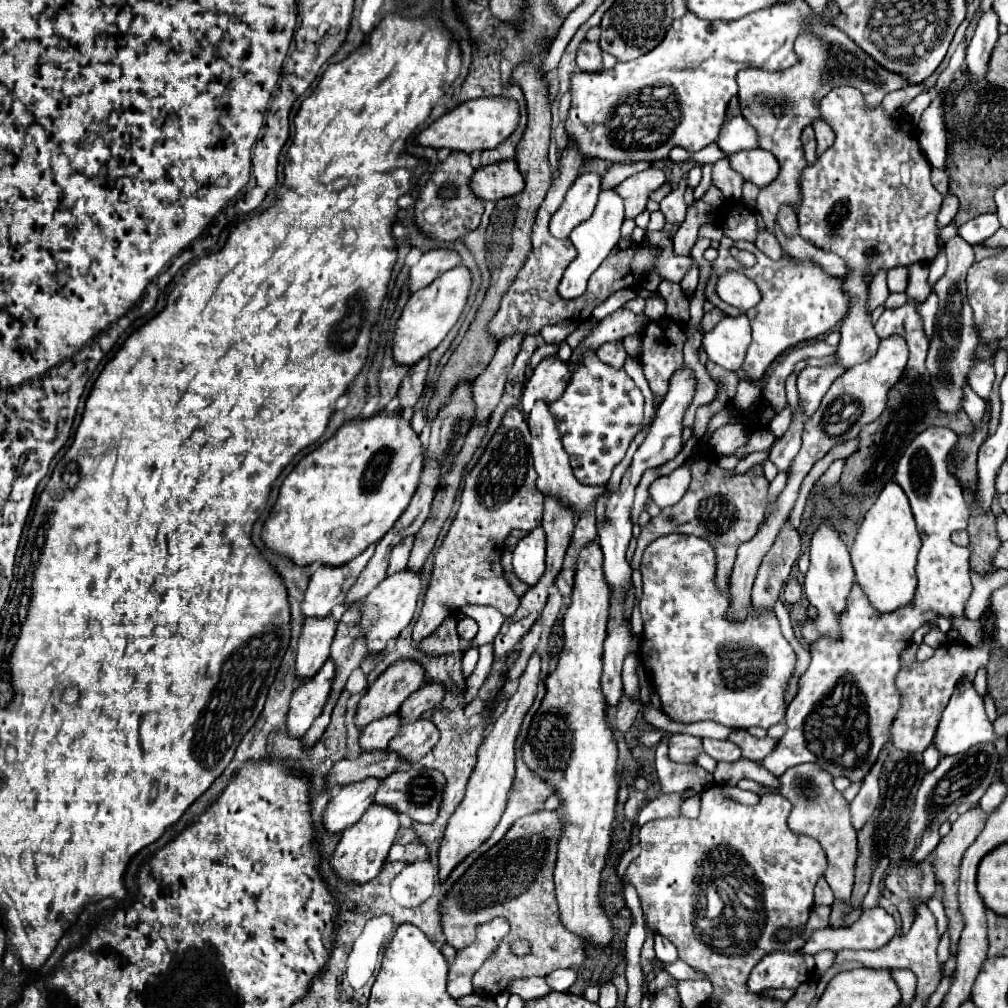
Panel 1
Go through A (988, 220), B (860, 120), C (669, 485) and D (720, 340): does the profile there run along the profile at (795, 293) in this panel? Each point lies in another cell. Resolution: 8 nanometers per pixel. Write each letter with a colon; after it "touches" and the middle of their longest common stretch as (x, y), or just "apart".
A: apart
B: touches (849, 299)
C: apart
D: touches (748, 343)

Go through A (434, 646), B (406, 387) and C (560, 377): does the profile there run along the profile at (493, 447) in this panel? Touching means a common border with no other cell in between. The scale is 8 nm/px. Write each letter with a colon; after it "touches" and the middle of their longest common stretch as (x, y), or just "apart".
A: touches (437, 628)
B: apart
C: touches (521, 410)

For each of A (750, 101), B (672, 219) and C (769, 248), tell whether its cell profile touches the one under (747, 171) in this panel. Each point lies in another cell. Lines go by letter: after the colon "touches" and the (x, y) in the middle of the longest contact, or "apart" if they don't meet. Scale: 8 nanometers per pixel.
A: touches (777, 163)
B: apart
C: apart

